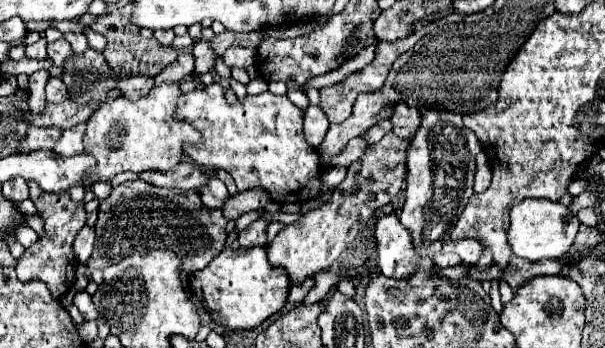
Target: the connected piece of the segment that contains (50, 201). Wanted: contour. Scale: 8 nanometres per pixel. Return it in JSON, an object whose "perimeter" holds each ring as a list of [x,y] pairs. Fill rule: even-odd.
{"perimeter":[[[28,183],[30,187],[30,199],[34,201],[38,213],[42,215],[44,223],[46,223],[46,233],[44,237],[40,237],[30,249],[24,251],[24,255],[18,259],[16,265],[16,275],[22,283],[28,283],[32,279],[40,279],[48,285],[50,293],[54,299],[60,299],[62,295],[68,293],[68,289],[72,287],[70,283],[70,271],[76,271],[76,257],[72,251],[72,243],[76,233],[86,225],[86,213],[84,213],[84,203],[74,205],[68,193],[56,195],[56,193],[44,193],[36,183]],[[62,281],[66,283],[66,287],[62,287]]]}

